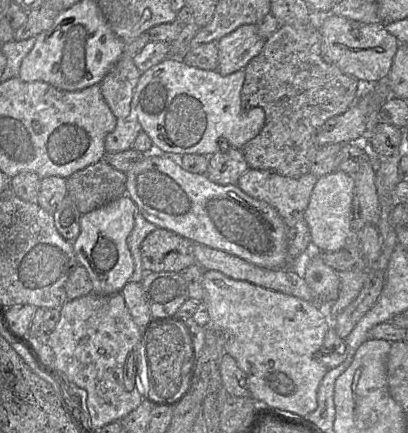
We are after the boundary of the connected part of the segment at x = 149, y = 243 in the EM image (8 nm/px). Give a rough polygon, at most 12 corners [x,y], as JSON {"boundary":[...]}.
{"boundary":[[157,228],[141,244],[146,272],[195,264],[194,243]]}

